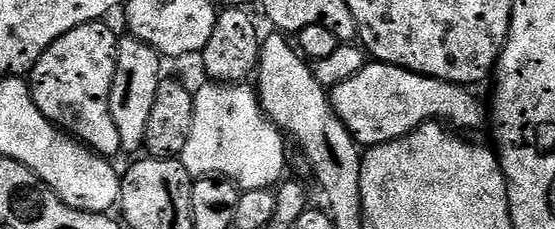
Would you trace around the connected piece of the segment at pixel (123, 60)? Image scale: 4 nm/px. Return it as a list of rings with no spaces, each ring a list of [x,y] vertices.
[[[125,35],[117,43],[117,66],[115,79],[109,96],[111,119],[115,119],[115,127],[119,127],[119,139],[122,150],[127,154],[140,150],[147,135],[147,119],[151,115],[151,107],[155,104],[155,91],[159,91],[159,83],[163,80],[161,73],[163,58],[157,50],[132,35]]]

